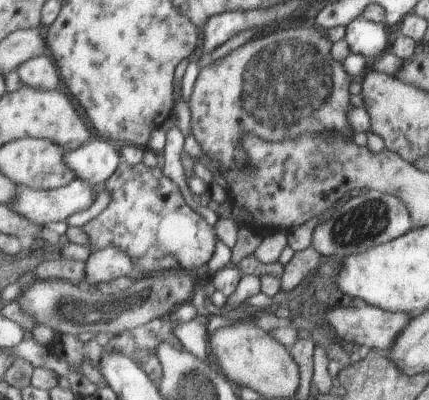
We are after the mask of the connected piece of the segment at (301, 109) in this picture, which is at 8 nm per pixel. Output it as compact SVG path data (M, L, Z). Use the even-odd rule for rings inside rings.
M306 22L293 24L292 28L280 29L268 36L254 37L224 58L201 67L189 100L191 132L200 144L201 150L213 163L230 170L246 168L248 156L246 152L242 152L242 142L246 136L256 136L258 130L272 130L272 134L280 134L282 138L272 138L274 142L296 140L304 134L312 134L313 131L340 132L342 136L348 136L353 132L352 126L349 126L346 120L346 112L353 108L350 102L352 78L346 73L343 63L331 57L332 43L326 33L314 26L314 23ZM255 122L260 122L260 126L264 128L254 128Z

